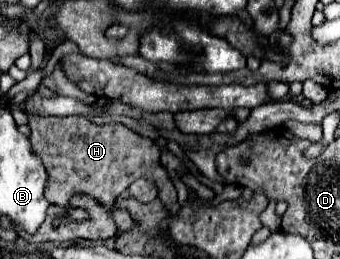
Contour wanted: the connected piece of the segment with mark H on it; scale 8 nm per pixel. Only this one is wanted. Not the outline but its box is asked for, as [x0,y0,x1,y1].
[30,114,180,232]

